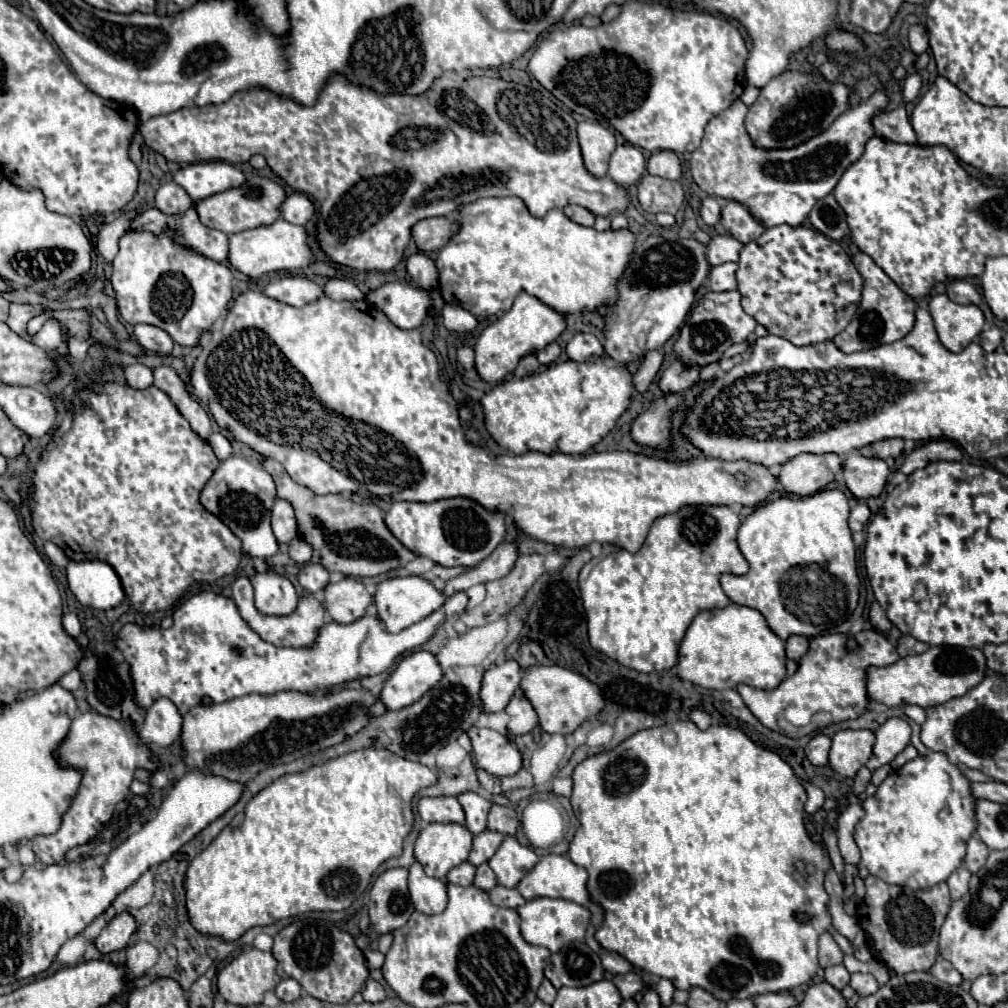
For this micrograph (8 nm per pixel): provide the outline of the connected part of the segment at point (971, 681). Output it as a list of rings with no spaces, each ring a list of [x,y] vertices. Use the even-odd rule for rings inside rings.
[[[930,647],[920,655],[908,655],[886,667],[868,669],[868,695],[884,705],[920,705],[924,709],[942,705],[964,695],[986,677],[986,657],[982,649]]]

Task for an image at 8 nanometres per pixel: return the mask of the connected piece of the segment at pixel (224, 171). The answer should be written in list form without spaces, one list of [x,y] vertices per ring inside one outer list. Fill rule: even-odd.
[[[206,161],[206,163],[192,163],[178,169],[172,177],[178,185],[182,185],[192,201],[210,197],[214,193],[240,187],[246,177],[244,173],[224,161]]]

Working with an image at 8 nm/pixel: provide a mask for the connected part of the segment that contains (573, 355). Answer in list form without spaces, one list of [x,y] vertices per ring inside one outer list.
[[[578,333],[572,337],[572,341],[566,345],[566,353],[572,361],[578,361],[578,363],[584,363],[588,361],[590,357],[604,357],[604,347],[602,343],[590,335],[590,333]]]

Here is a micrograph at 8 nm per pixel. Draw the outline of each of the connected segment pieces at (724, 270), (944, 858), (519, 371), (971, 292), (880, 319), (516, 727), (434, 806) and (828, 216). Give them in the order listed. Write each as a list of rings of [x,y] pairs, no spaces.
[[[722,263],[710,271],[710,289],[712,291],[732,291],[736,289],[736,263]]]
[[[918,755],[892,771],[862,807],[866,813],[856,825],[854,841],[870,875],[886,883],[926,889],[946,881],[962,865],[966,839],[974,833],[974,797],[970,797],[970,781],[946,755]]]
[[[526,355],[526,357],[518,363],[518,367],[516,367],[516,371],[514,371],[514,377],[526,377],[526,375],[538,371],[538,369],[540,369],[540,363],[538,363],[536,355]]]
[[[958,279],[958,281],[950,281],[948,283],[948,289],[946,289],[946,295],[954,301],[954,303],[960,303],[960,305],[980,305],[980,293],[976,291],[976,287],[964,279]]]
[[[856,253],[852,255],[852,263],[856,265],[858,273],[864,279],[862,285],[862,301],[858,305],[858,311],[854,315],[854,319],[848,323],[848,327],[838,333],[832,343],[842,351],[842,353],[856,353],[856,351],[866,351],[866,349],[874,349],[878,345],[886,345],[886,343],[894,343],[900,341],[902,337],[906,337],[916,321],[916,303],[902,293],[896,283],[864,253]]]
[[[520,689],[512,695],[510,703],[506,705],[506,713],[510,717],[510,721],[506,725],[506,733],[514,735],[514,737],[526,735],[538,723],[536,711],[530,707],[530,703],[526,701],[526,697],[522,695]]]
[[[422,797],[418,813],[426,823],[464,823],[464,809],[456,797]]]
[[[826,195],[816,201],[816,205],[810,211],[810,223],[816,231],[830,239],[842,239],[848,235],[846,215],[836,203],[834,195]]]

